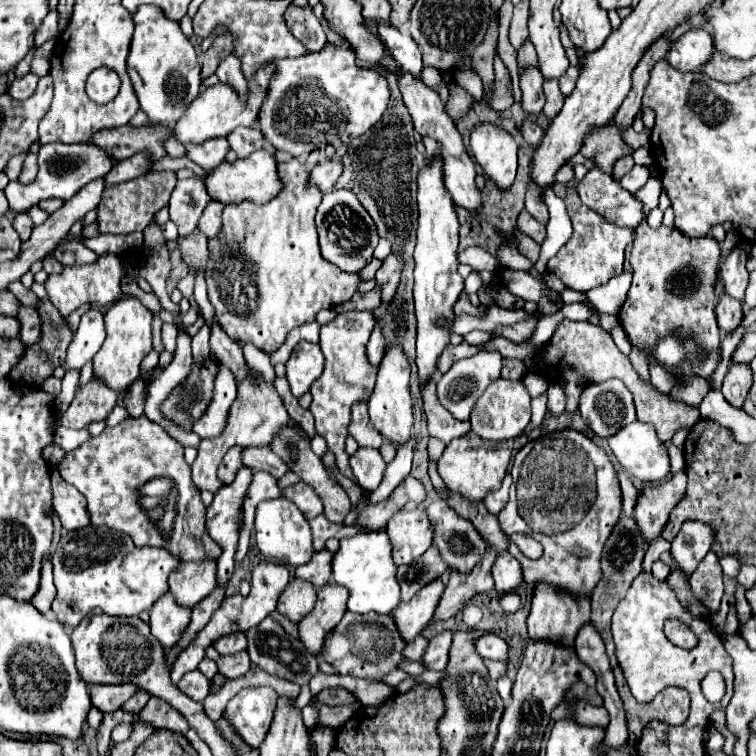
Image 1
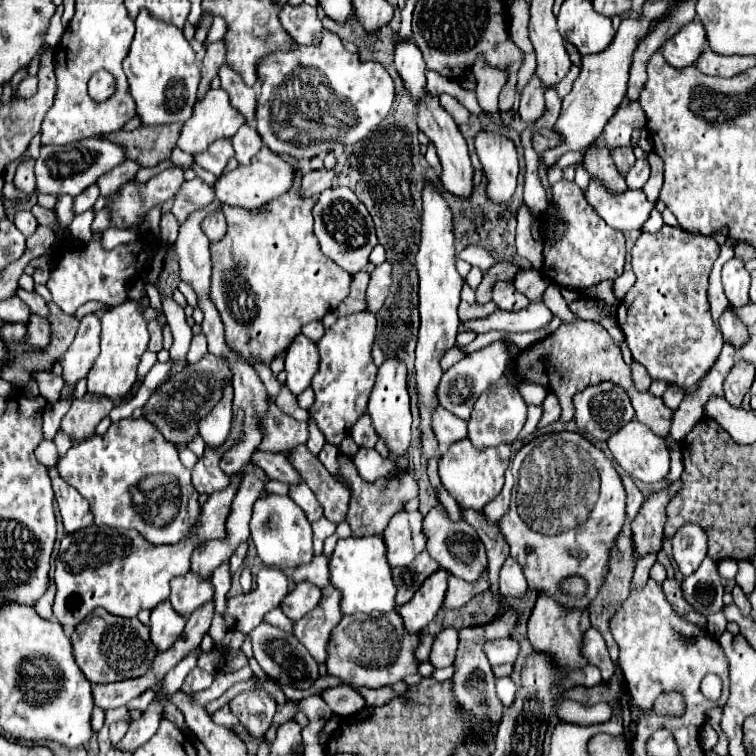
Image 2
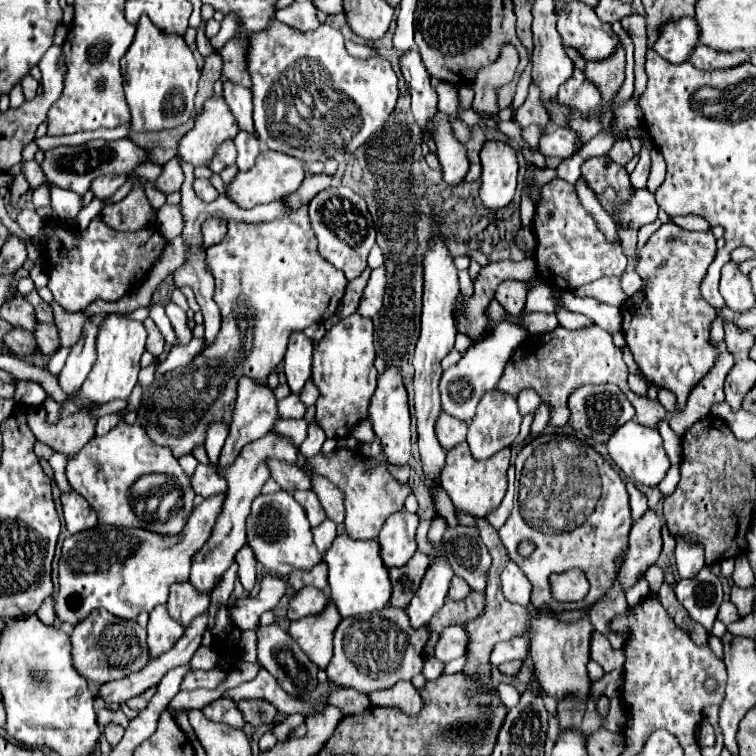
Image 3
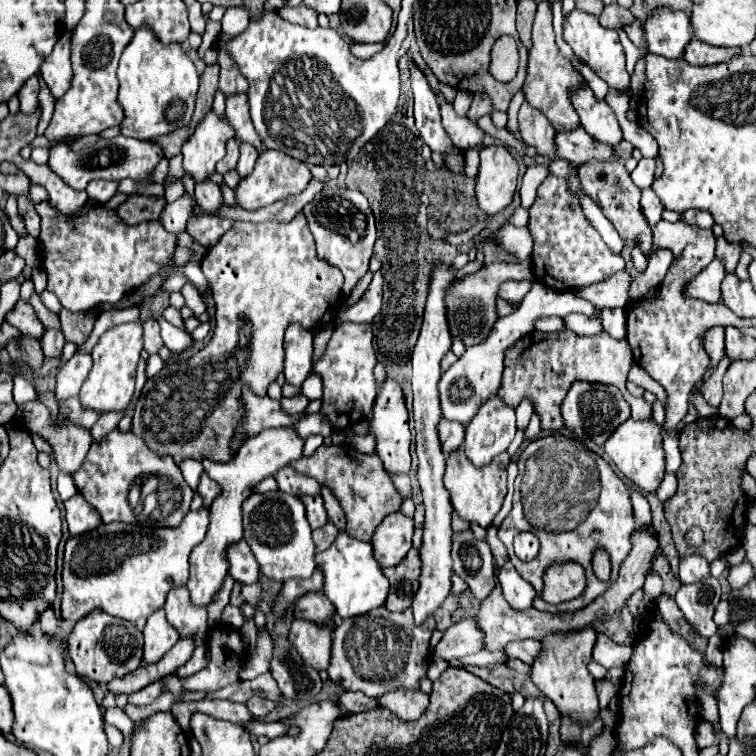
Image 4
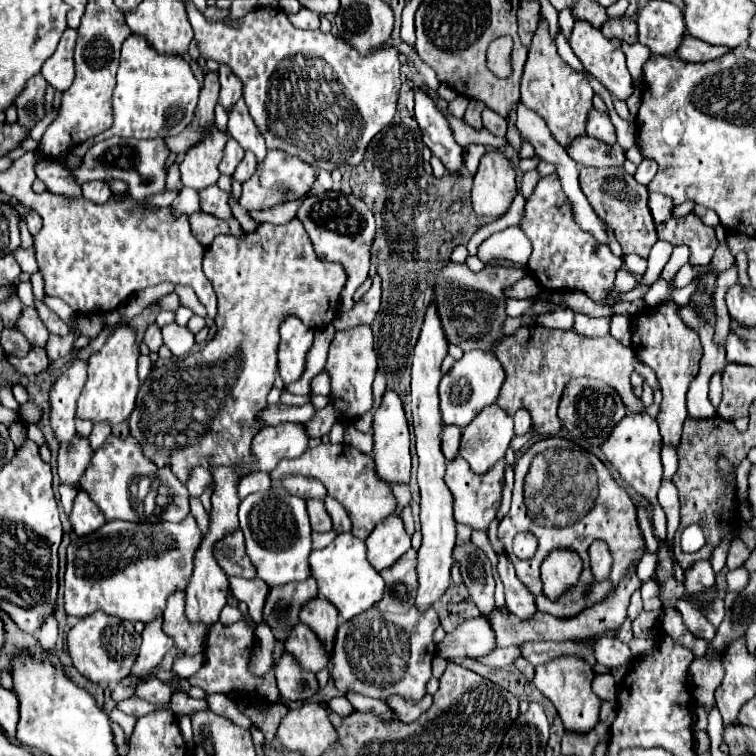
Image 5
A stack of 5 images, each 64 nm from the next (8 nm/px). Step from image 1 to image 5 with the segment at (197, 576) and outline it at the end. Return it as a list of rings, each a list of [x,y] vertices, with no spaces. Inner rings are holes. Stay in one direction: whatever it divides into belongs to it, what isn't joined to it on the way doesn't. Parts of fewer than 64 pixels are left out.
[[[176,592],[168,598],[168,608],[164,610],[164,632],[174,640],[176,650],[184,650],[184,656],[196,656],[204,650],[204,640],[206,640],[208,630],[204,624],[188,622],[184,614],[184,592]]]

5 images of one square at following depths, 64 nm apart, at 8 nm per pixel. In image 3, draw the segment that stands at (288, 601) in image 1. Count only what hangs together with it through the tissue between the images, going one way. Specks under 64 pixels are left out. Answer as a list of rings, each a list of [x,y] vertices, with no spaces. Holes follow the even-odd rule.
[[[306,586],[292,596],[288,616],[290,616],[290,620],[298,620],[302,616],[316,616],[326,606],[328,606],[326,594],[314,586]]]

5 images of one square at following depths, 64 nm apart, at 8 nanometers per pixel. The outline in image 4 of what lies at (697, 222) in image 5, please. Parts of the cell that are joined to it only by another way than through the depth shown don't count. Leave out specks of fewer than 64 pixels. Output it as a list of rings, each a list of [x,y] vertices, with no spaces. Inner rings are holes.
[[[658,222],[654,228],[654,248],[670,248],[676,258],[676,264],[670,266],[664,282],[660,284],[660,294],[654,300],[638,300],[630,306],[628,316],[634,316],[634,332],[628,332],[626,340],[634,352],[634,360],[666,390],[666,420],[664,428],[670,432],[678,430],[678,424],[688,412],[690,392],[696,382],[700,382],[706,366],[708,354],[704,352],[702,338],[704,332],[716,324],[730,324],[738,318],[720,304],[708,304],[704,300],[686,300],[682,298],[684,286],[694,274],[706,268],[714,260],[716,236],[712,230],[688,222]]]

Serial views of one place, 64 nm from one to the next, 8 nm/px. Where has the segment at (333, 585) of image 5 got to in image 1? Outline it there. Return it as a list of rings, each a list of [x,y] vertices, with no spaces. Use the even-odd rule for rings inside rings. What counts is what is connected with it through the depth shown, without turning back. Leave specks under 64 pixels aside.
[[[384,532],[358,534],[340,540],[338,552],[334,552],[332,556],[332,578],[336,584],[344,586],[350,592],[346,604],[350,612],[390,614],[400,604],[400,586],[396,582],[396,566],[390,552],[392,546]]]

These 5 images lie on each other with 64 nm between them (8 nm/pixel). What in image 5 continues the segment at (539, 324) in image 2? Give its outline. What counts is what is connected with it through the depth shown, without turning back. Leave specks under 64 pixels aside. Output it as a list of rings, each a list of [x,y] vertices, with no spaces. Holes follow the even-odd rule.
[[[556,310],[552,314],[546,314],[538,320],[538,324],[548,326],[548,328],[562,328],[562,330],[572,330],[574,328],[574,312],[572,310]]]

